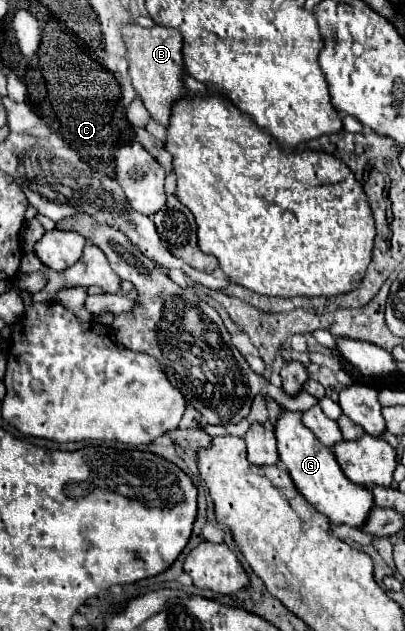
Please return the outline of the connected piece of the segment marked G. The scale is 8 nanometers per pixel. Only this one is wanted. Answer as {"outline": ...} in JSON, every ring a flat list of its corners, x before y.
{"outline":[[282,409,282,413,278,415,278,421,274,425,274,433,278,439,280,461,288,469,290,479,294,481,300,495,318,513,324,513,334,525,346,523,350,527,360,527,372,507,372,491,344,479,344,473,334,459,334,453,328,451,316,439,316,435,312,435,312,431,302,423,302,411]]}

